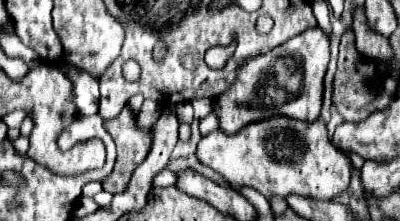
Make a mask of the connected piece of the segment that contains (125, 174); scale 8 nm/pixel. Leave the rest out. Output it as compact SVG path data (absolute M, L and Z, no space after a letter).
M125 106L117 118L105 120L105 128L117 144L117 162L111 176L103 180L103 190L119 194L127 188L133 170L145 160L151 146L151 134L135 126L135 116L129 112L129 106Z

